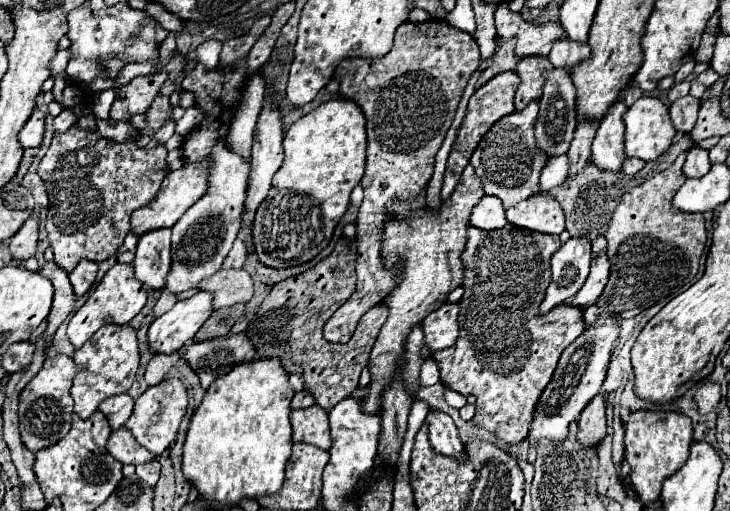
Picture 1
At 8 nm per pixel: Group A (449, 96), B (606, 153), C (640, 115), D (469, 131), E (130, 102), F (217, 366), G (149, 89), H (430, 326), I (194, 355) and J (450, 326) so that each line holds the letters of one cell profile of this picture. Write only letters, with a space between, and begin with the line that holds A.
A
B
C
D
E G
F I
H J

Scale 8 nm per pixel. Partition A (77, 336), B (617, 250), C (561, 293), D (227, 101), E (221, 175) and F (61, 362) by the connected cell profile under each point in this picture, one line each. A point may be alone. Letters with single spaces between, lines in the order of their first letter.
A
B
C
D E
F

